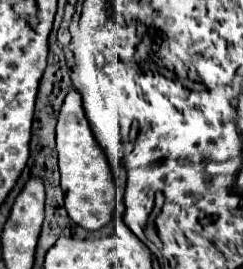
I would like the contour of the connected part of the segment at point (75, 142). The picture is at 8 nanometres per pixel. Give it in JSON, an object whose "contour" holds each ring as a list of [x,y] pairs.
{"contour":[[[71,88],[65,96],[65,102],[59,110],[57,120],[57,154],[59,154],[59,172],[61,172],[61,188],[65,192],[65,208],[69,218],[83,226],[85,230],[103,228],[117,208],[117,186],[111,176],[109,160],[103,148],[97,144],[89,122],[85,118],[81,106],[81,94]]]}

